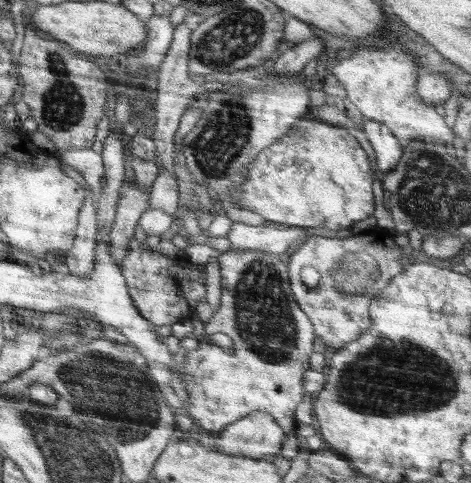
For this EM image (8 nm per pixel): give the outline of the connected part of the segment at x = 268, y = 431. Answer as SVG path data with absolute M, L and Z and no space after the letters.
M252 411L246 418L213 435L212 444L226 455L272 459L279 454L284 438L284 430L270 413Z

